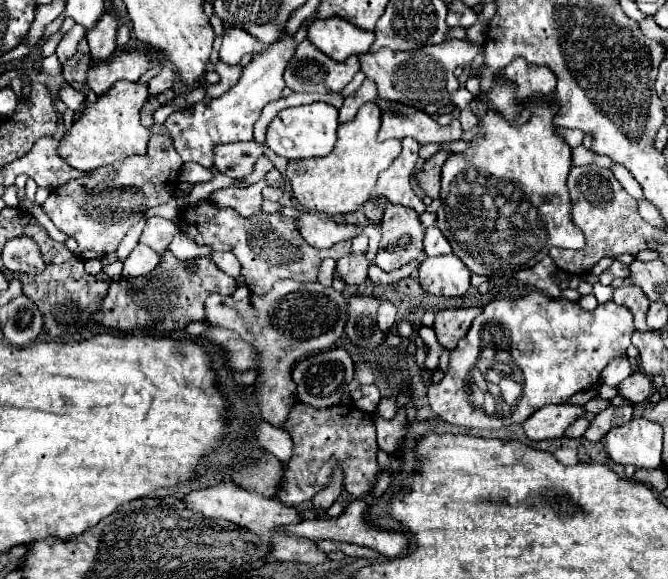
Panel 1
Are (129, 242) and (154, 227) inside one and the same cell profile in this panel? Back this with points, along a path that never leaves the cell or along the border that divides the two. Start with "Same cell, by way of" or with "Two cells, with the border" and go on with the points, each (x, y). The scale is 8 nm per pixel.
Two cells, with the border (140, 241), (140, 237), (143, 233), (143, 228), (145, 227), (145, 222), (147, 222), (147, 218)

